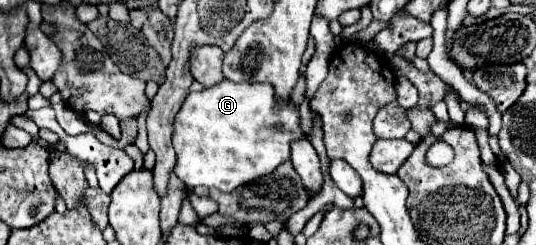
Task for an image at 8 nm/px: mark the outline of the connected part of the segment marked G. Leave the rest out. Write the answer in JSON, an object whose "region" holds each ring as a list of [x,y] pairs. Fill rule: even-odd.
{"region":[[[221,80],[217,82],[217,86],[211,86],[211,88],[205,88],[201,92],[191,92],[187,98],[185,98],[185,104],[183,108],[179,110],[179,114],[175,116],[175,132],[173,132],[173,148],[177,152],[177,166],[175,166],[175,174],[189,186],[189,188],[195,188],[195,186],[207,186],[207,188],[217,188],[221,192],[233,192],[237,186],[243,186],[247,182],[253,182],[269,172],[273,172],[279,164],[287,162],[289,160],[289,144],[291,140],[301,140],[305,136],[303,128],[301,128],[301,116],[299,116],[299,106],[293,106],[291,100],[283,102],[281,108],[277,108],[277,98],[275,98],[275,90],[273,86],[269,86],[267,82],[231,82],[231,80]]]}

